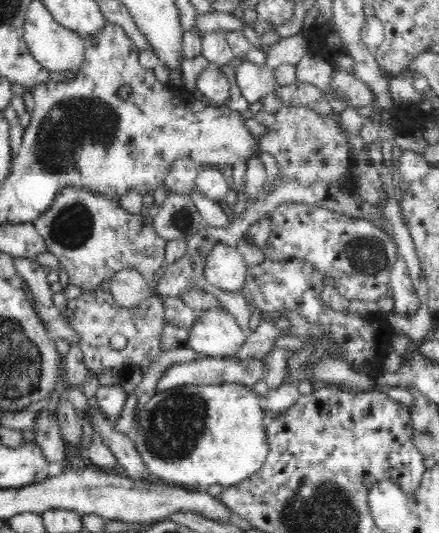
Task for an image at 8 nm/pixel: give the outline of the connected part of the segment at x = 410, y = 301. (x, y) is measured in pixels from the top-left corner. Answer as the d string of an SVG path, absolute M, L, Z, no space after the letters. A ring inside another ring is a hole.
M398 248L395 251L397 251L397 260L395 260L395 264L393 264L393 268L390 270L390 290L388 296L391 297L391 300L395 301L392 313L399 314L402 318L407 319L417 313L419 306L421 306L421 300L419 300L419 296L415 292L416 287L413 281L411 281L411 277L409 277L405 261L398 256Z

